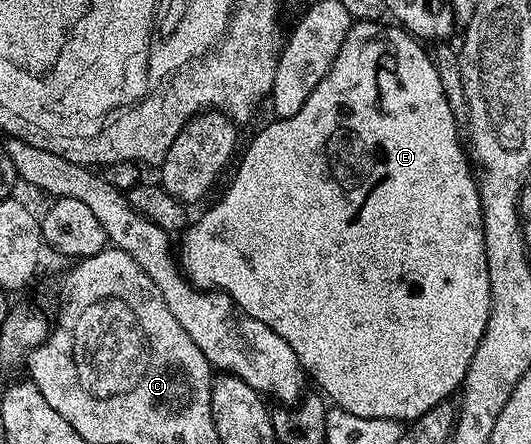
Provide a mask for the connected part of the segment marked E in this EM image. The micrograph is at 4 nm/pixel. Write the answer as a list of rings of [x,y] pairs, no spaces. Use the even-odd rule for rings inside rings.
[[[362,19],[354,22],[352,26],[353,28],[350,31],[346,30],[344,32],[345,40],[335,57],[335,61],[331,65],[331,69],[325,74],[323,81],[319,81],[319,85],[315,85],[315,93],[311,93],[311,97],[307,97],[307,101],[303,101],[303,109],[299,109],[299,113],[295,113],[286,119],[274,118],[272,120],[273,123],[267,124],[250,141],[249,148],[245,151],[245,156],[243,156],[243,151],[243,154],[240,156],[240,159],[242,158],[241,164],[239,164],[239,159],[239,162],[236,164],[236,167],[238,166],[237,172],[234,173],[233,180],[229,183],[229,188],[222,193],[221,200],[214,207],[207,208],[198,219],[196,216],[195,221],[190,222],[187,230],[180,236],[180,239],[182,238],[181,243],[179,239],[179,263],[183,268],[184,274],[187,276],[188,282],[192,283],[194,287],[224,291],[225,294],[230,295],[235,301],[235,305],[239,305],[239,309],[243,309],[243,313],[255,317],[255,321],[263,321],[263,325],[267,325],[267,329],[279,333],[279,337],[283,337],[283,341],[287,341],[287,345],[291,345],[291,349],[295,353],[297,360],[301,363],[302,369],[305,370],[306,376],[312,382],[314,379],[322,387],[320,390],[323,392],[326,400],[332,401],[338,407],[347,409],[347,413],[355,413],[359,417],[383,417],[384,419],[396,419],[398,421],[412,421],[423,413],[427,413],[427,409],[446,402],[452,396],[449,394],[452,391],[454,394],[461,384],[465,382],[465,374],[471,365],[471,357],[475,357],[475,349],[479,349],[479,341],[483,337],[485,326],[489,320],[489,306],[493,304],[493,298],[491,297],[489,266],[487,265],[485,238],[483,237],[481,192],[474,172],[473,175],[469,172],[470,156],[467,154],[467,151],[467,156],[465,156],[465,151],[461,148],[461,139],[457,136],[459,121],[453,116],[453,110],[447,99],[443,81],[439,77],[439,69],[433,63],[432,54],[428,50],[425,52],[421,48],[424,46],[400,25],[388,27],[385,21]]]

